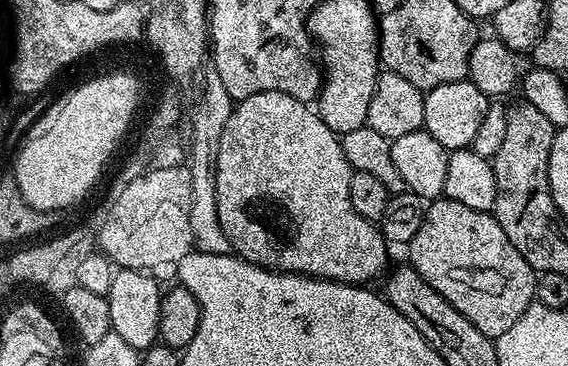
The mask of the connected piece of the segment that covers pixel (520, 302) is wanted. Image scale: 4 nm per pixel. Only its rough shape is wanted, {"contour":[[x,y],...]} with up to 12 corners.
{"contour":[[442,196],[407,246],[459,315],[496,339],[538,274],[492,212]]}

